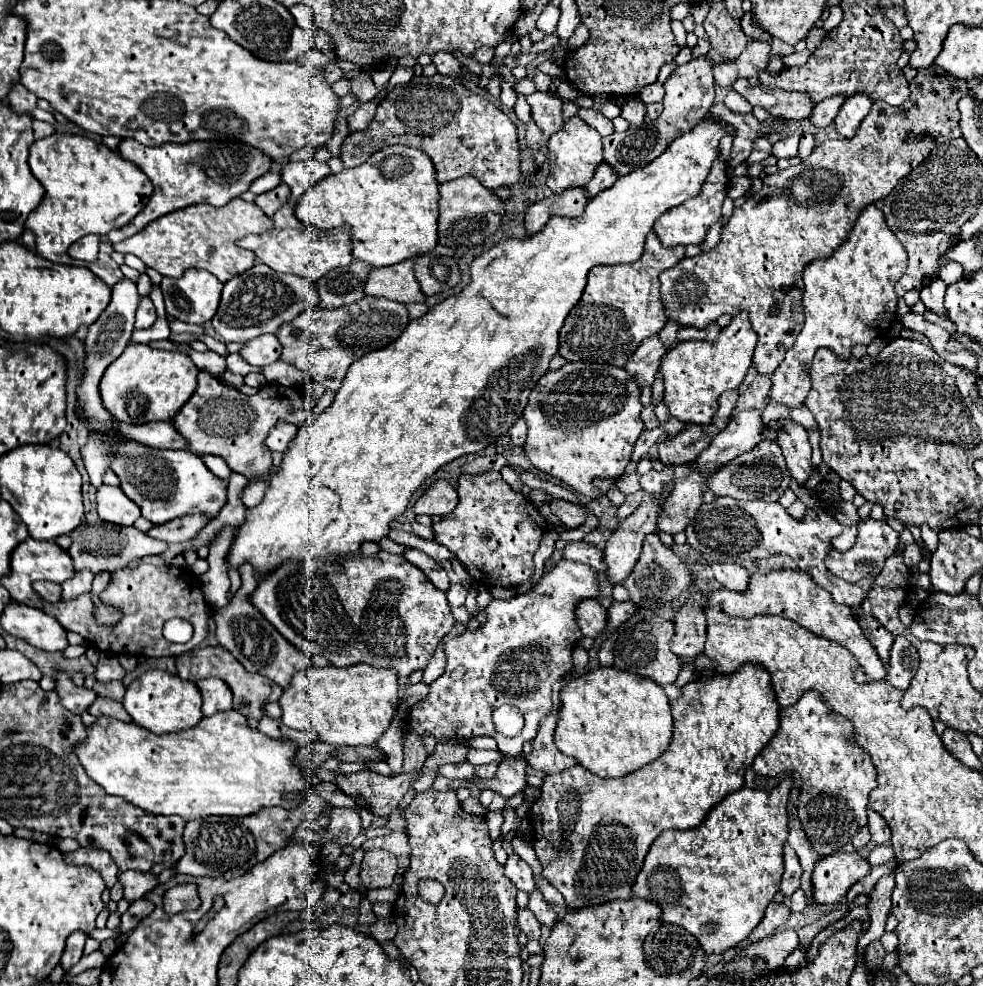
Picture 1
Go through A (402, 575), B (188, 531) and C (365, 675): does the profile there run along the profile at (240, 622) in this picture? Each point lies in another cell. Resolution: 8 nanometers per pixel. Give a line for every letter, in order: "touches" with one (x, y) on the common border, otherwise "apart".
A: touches (277, 630)
B: apart
C: touches (303, 669)

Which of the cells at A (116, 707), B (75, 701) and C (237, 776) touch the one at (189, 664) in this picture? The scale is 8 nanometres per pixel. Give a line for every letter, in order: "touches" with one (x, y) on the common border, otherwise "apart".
A: apart
B: apart
C: touches (240, 713)

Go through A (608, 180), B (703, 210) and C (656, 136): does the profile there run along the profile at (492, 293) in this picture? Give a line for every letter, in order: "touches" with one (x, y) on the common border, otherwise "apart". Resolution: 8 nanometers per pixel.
A: touches (605, 189)
B: touches (690, 198)
C: touches (665, 149)

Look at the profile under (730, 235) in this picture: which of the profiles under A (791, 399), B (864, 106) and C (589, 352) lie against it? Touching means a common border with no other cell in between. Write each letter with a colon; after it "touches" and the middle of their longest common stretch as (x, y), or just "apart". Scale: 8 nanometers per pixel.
A: touches (803, 285)
B: touches (860, 124)
C: touches (658, 287)

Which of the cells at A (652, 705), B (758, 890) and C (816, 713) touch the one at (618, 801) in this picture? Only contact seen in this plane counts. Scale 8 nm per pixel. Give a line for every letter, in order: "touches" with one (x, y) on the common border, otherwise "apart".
A: touches (640, 766)
B: touches (680, 829)
C: touches (770, 738)

